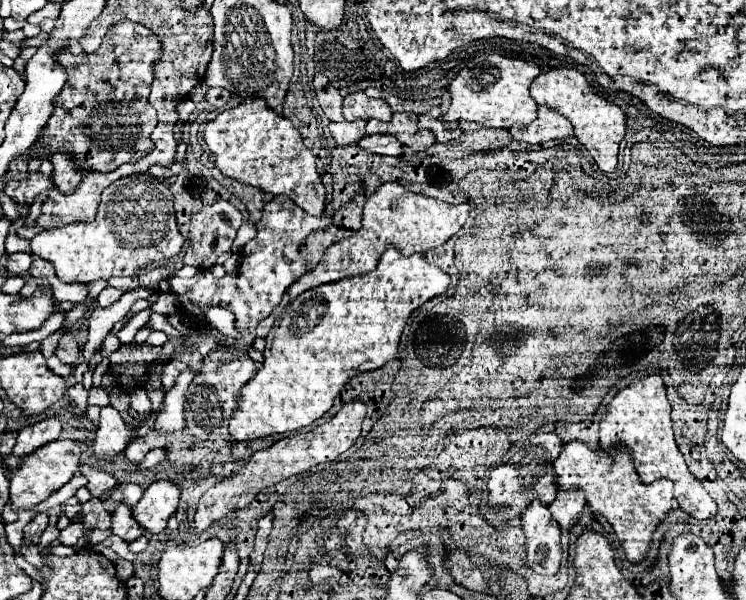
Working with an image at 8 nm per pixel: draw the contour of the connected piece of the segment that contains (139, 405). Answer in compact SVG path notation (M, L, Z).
M137 388L130 393L130 406L139 414L152 414L151 401L143 388Z

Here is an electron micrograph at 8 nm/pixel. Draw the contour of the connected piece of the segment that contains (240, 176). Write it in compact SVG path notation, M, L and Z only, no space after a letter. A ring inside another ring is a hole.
M263 97L221 111L205 125L205 143L215 155L215 167L223 175L273 195L287 195L309 215L323 213L325 187L311 151L303 145L293 123L269 109Z

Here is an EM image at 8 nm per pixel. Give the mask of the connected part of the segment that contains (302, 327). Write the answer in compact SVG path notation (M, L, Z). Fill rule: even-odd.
M389 247L381 255L377 269L373 269L371 273L325 283L301 293L289 305L285 317L281 317L273 327L263 351L263 367L249 383L241 387L237 409L229 419L229 437L235 441L247 441L273 433L291 433L311 425L315 419L331 409L333 399L353 375L367 369L383 367L387 361L395 359L399 337L409 315L431 297L445 293L447 285L449 275L435 263L429 263L421 253L405 257L397 249Z

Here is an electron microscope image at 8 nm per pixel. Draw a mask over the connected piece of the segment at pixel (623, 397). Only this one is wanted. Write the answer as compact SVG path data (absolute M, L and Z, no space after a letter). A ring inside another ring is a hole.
M649 375L643 379L637 379L625 389L619 389L617 395L607 405L605 413L601 415L601 431L599 431L599 443L603 449L611 449L617 441L625 443L625 447L631 451L635 469L641 477L641 481L651 483L655 479L667 477L675 483L675 499L679 507L689 513L695 519L709 519L717 513L717 503L711 499L711 495L701 487L701 481L689 471L681 451L677 449L675 437L673 437L673 423L671 423L671 403L667 401L667 387L661 379L661 375Z

